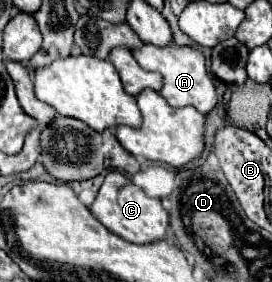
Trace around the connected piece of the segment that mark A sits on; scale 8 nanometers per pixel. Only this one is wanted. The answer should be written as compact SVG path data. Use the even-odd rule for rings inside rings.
M143 44L141 48L133 50L133 56L139 60L139 64L145 70L153 70L153 72L159 72L163 76L163 86L161 86L159 94L169 102L169 106L173 106L173 108L193 106L201 114L207 114L217 104L217 94L215 94L213 80L207 74L205 58L197 48L177 46L177 44L169 44L169 46Z

